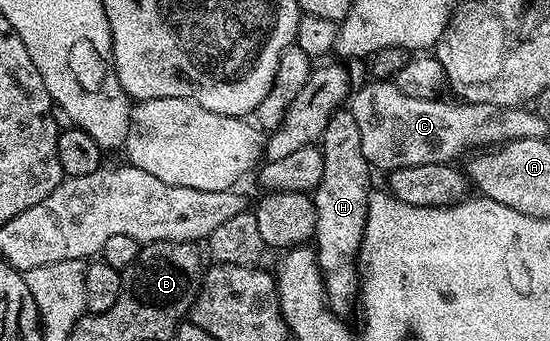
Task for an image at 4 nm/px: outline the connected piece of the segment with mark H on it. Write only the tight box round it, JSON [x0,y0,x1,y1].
[311,107,372,315]

